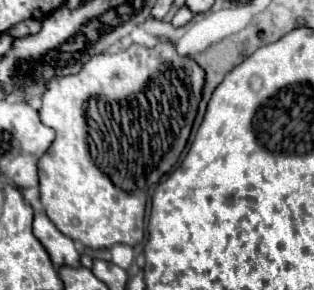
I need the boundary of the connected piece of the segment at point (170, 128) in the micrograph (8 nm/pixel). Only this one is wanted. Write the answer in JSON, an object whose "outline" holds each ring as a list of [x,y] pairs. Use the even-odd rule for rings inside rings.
{"outline":[[[160,43],[154,49],[132,45],[126,51],[120,51],[118,55],[96,55],[82,67],[78,75],[52,79],[42,99],[44,105],[38,113],[42,123],[56,131],[56,139],[48,153],[40,159],[38,175],[40,175],[40,201],[44,205],[44,211],[48,209],[48,217],[58,227],[58,231],[62,231],[66,237],[74,241],[84,243],[90,249],[110,249],[116,243],[134,247],[142,241],[146,191],[174,167],[180,153],[184,151],[190,135],[190,125],[194,121],[198,101],[202,95],[202,85],[204,71],[200,71],[196,61],[192,61],[190,57],[178,55],[174,45],[170,43]],[[90,99],[94,99],[96,111],[88,109],[86,123],[84,105]],[[88,145],[102,147],[102,167],[98,165],[98,161],[92,159]]]}

